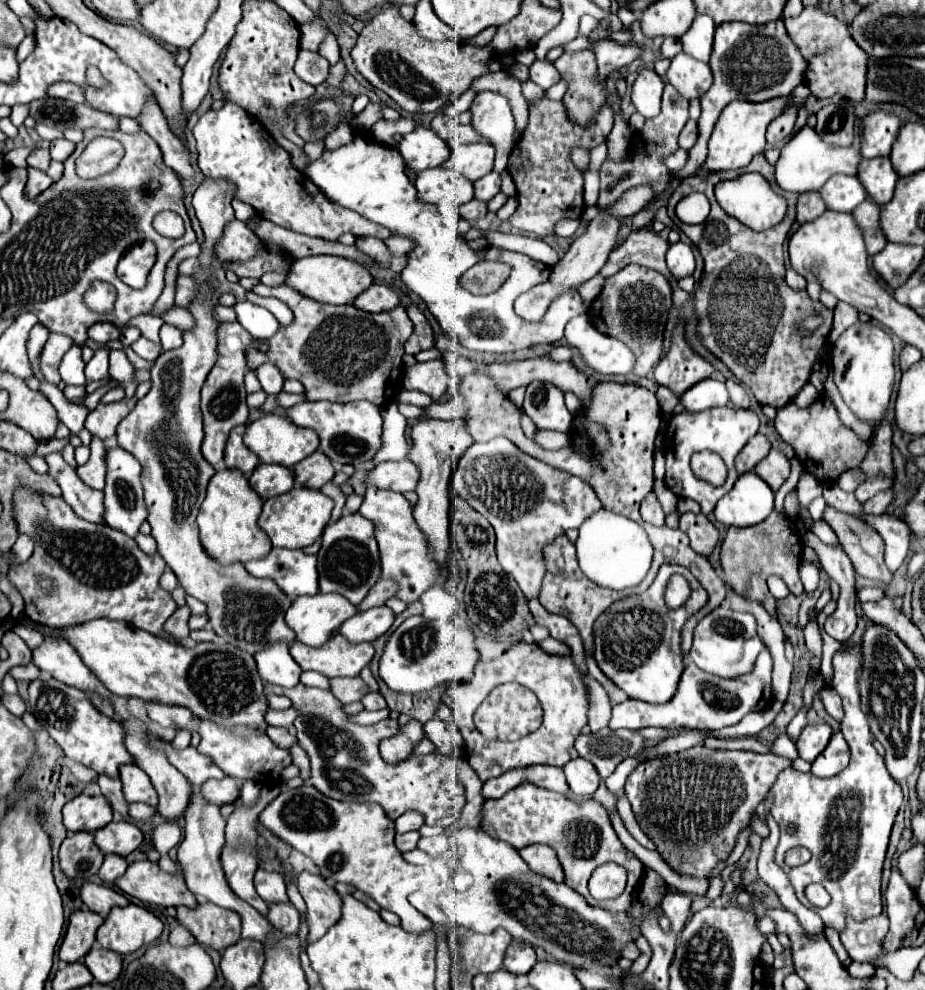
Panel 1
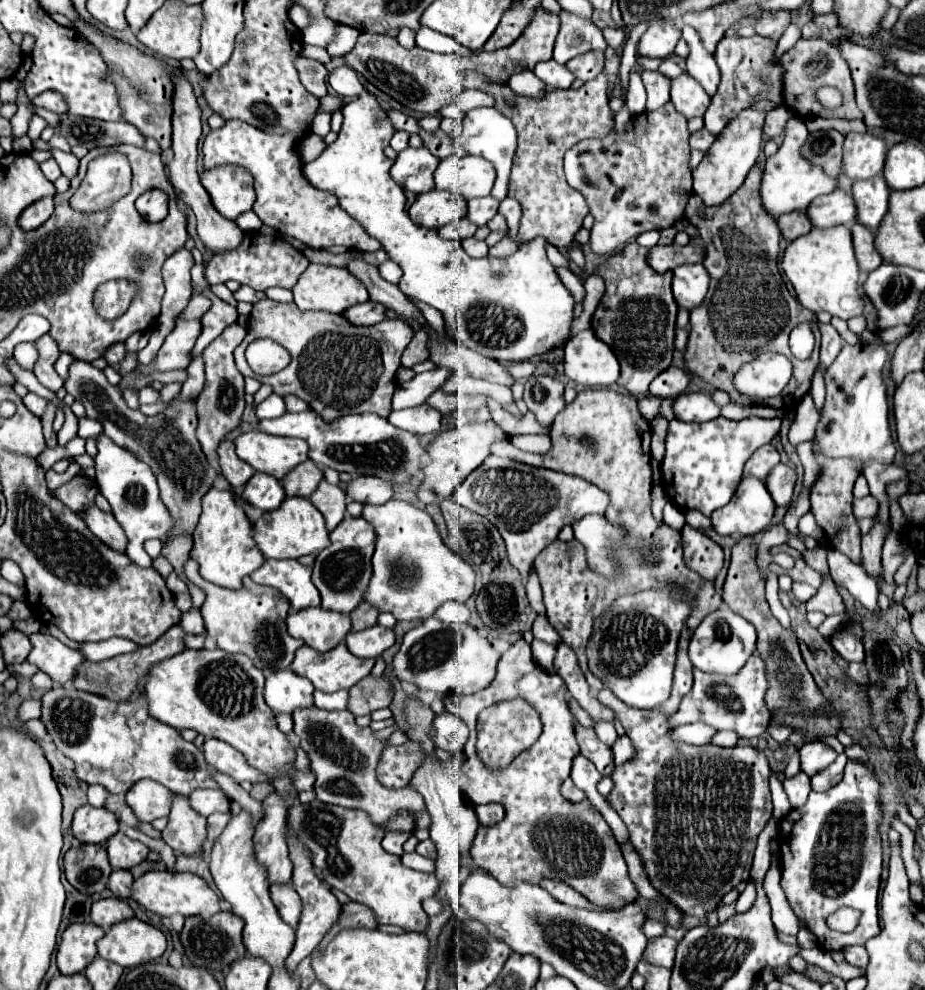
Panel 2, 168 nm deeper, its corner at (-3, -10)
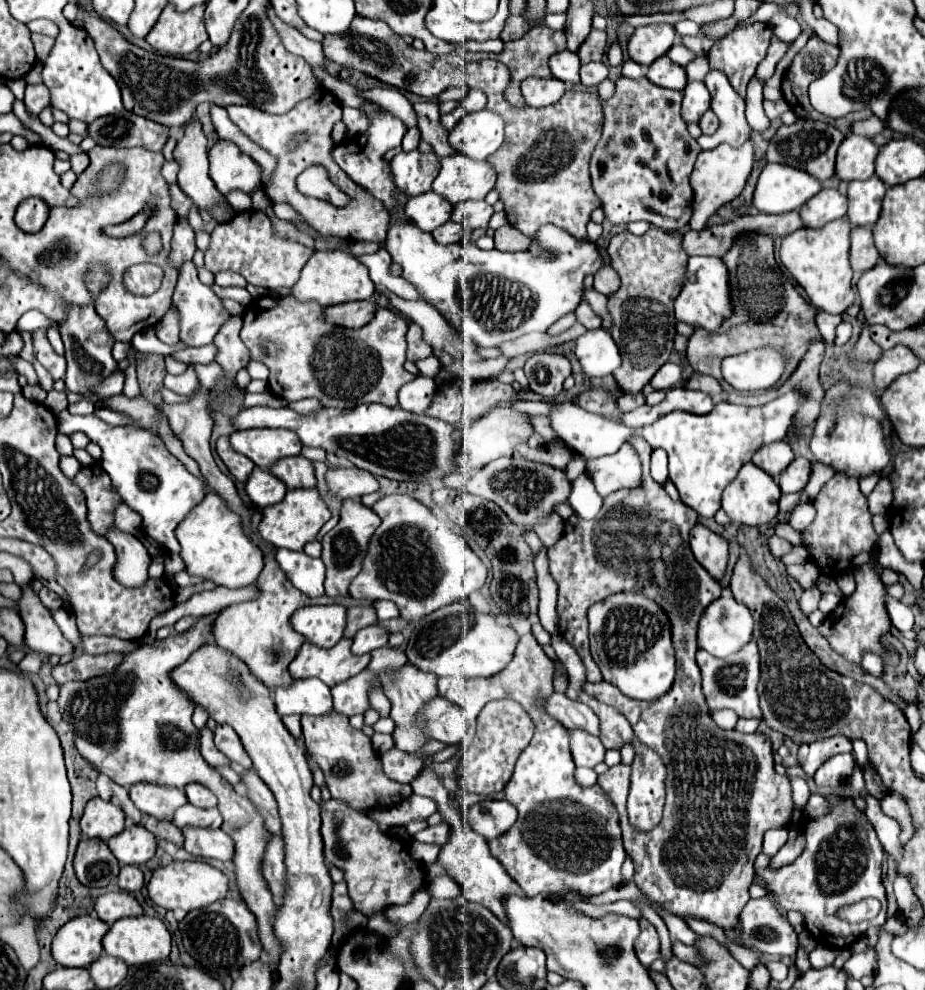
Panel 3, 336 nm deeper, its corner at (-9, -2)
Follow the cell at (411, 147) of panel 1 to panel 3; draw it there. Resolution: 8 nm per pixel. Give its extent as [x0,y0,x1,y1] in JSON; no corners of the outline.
[391,150,439,196]

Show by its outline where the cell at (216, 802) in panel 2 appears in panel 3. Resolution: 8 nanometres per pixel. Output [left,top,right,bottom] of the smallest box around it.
[185,784,217,808]

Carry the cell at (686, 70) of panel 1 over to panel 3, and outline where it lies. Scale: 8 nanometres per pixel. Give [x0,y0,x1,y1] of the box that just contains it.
[681,82,709,122]

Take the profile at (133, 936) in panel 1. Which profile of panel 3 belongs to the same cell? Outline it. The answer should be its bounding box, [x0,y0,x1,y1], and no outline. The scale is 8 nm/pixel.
[103,916,171,966]

